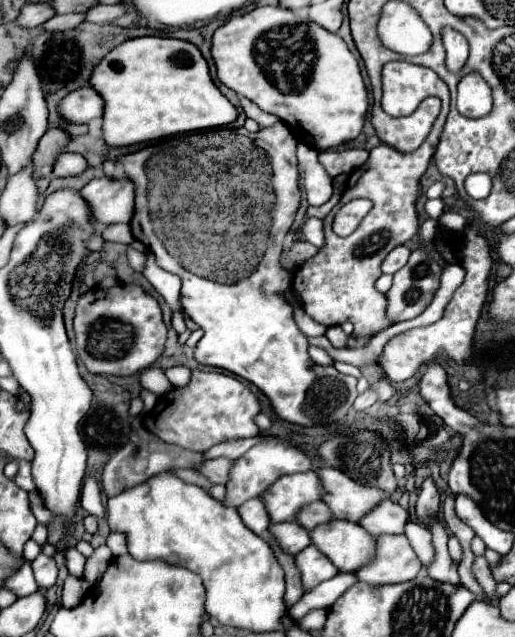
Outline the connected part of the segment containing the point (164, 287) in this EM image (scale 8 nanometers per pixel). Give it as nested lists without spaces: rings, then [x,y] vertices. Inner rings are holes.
[[[145,252],[145,256],[147,256],[147,266],[143,270],[143,276],[151,282],[151,286],[165,298],[165,302],[173,310],[171,324],[173,324],[175,332],[181,334],[183,332],[183,308],[181,308],[181,294],[179,294],[181,282],[175,274],[169,274],[163,268],[159,268],[155,264],[155,258],[151,252]]]

